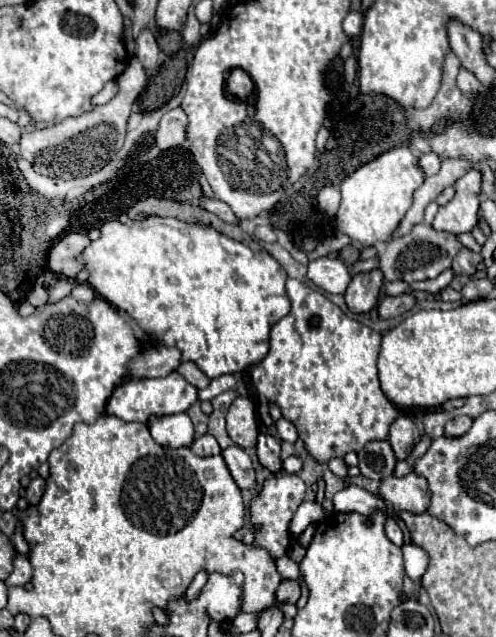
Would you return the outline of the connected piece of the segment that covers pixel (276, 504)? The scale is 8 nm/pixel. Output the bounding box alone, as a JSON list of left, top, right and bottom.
[250,473,306,559]

